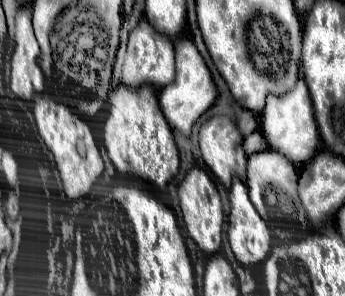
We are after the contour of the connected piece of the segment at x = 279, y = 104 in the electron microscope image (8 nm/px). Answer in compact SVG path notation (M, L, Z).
M304 79L296 81L296 87L288 93L284 93L282 97L278 95L268 95L266 99L266 107L262 111L262 131L264 137L268 141L268 147L274 151L280 151L282 155L286 155L292 163L308 163L316 149L318 149L318 127L314 121L314 109L312 109L312 101L308 95L308 87L304 83Z

